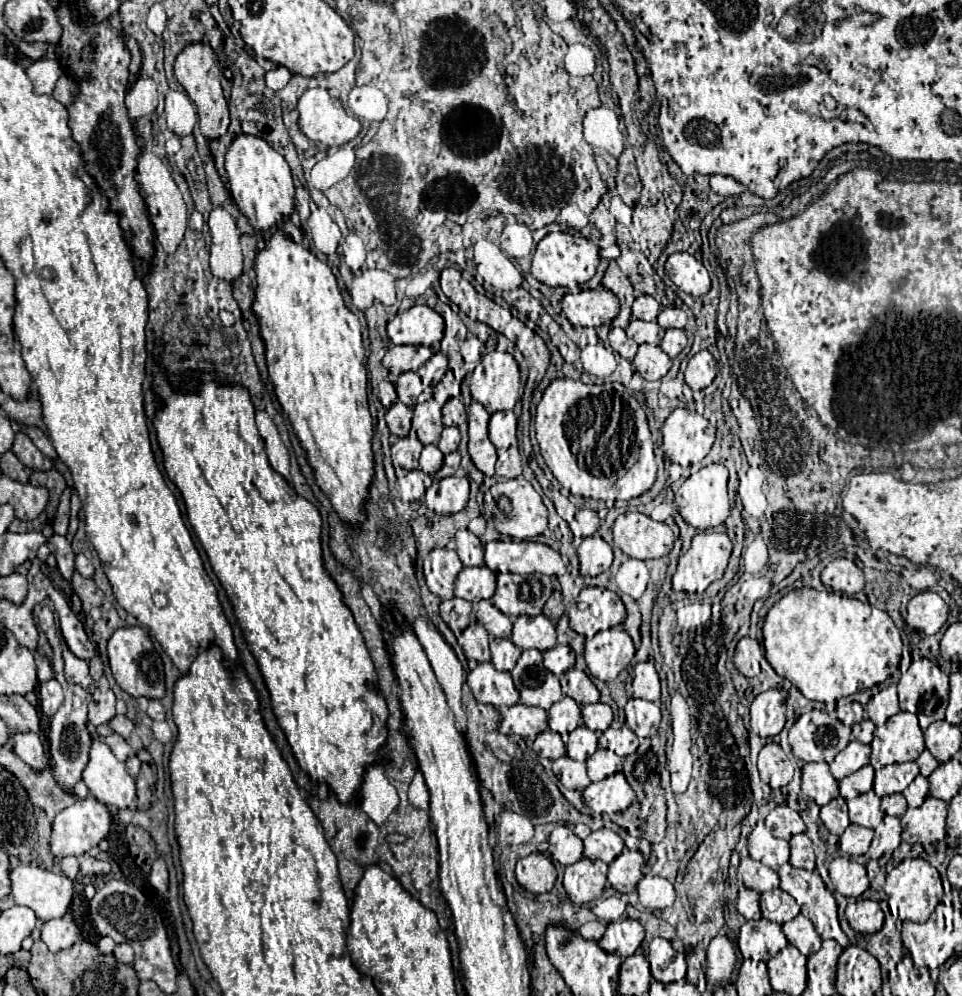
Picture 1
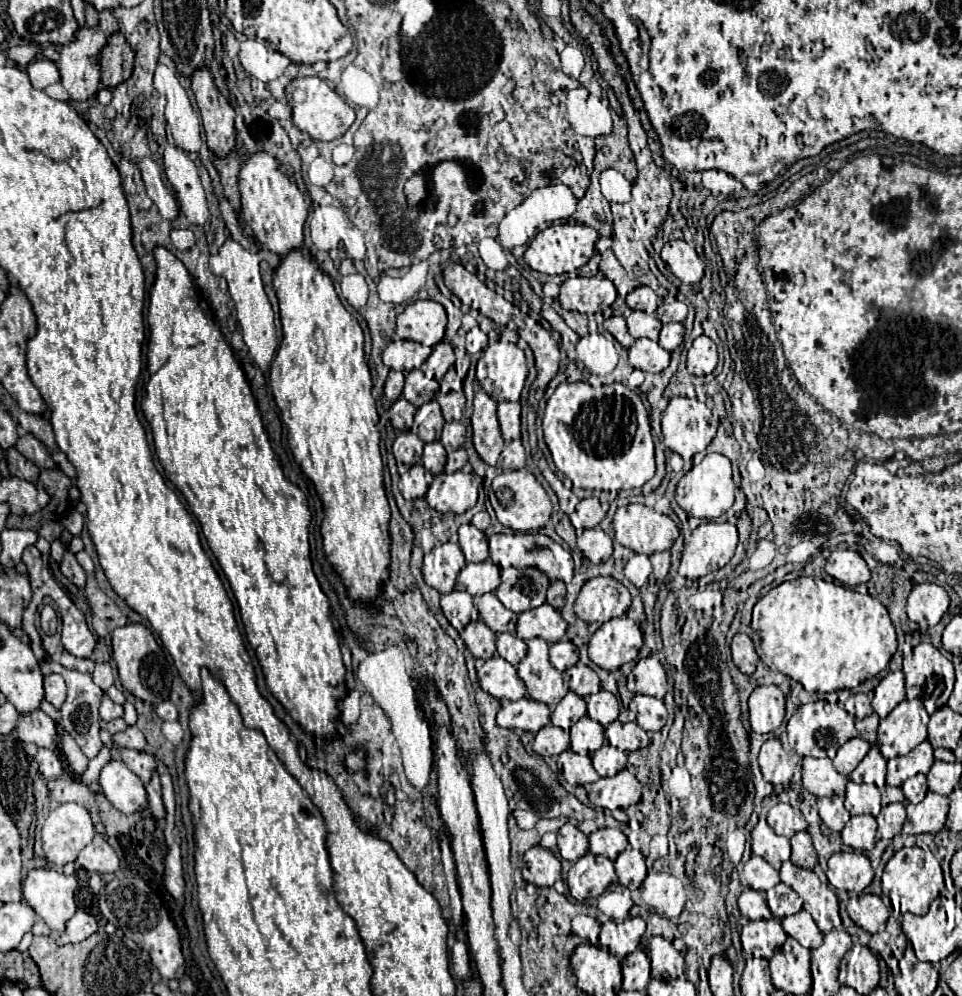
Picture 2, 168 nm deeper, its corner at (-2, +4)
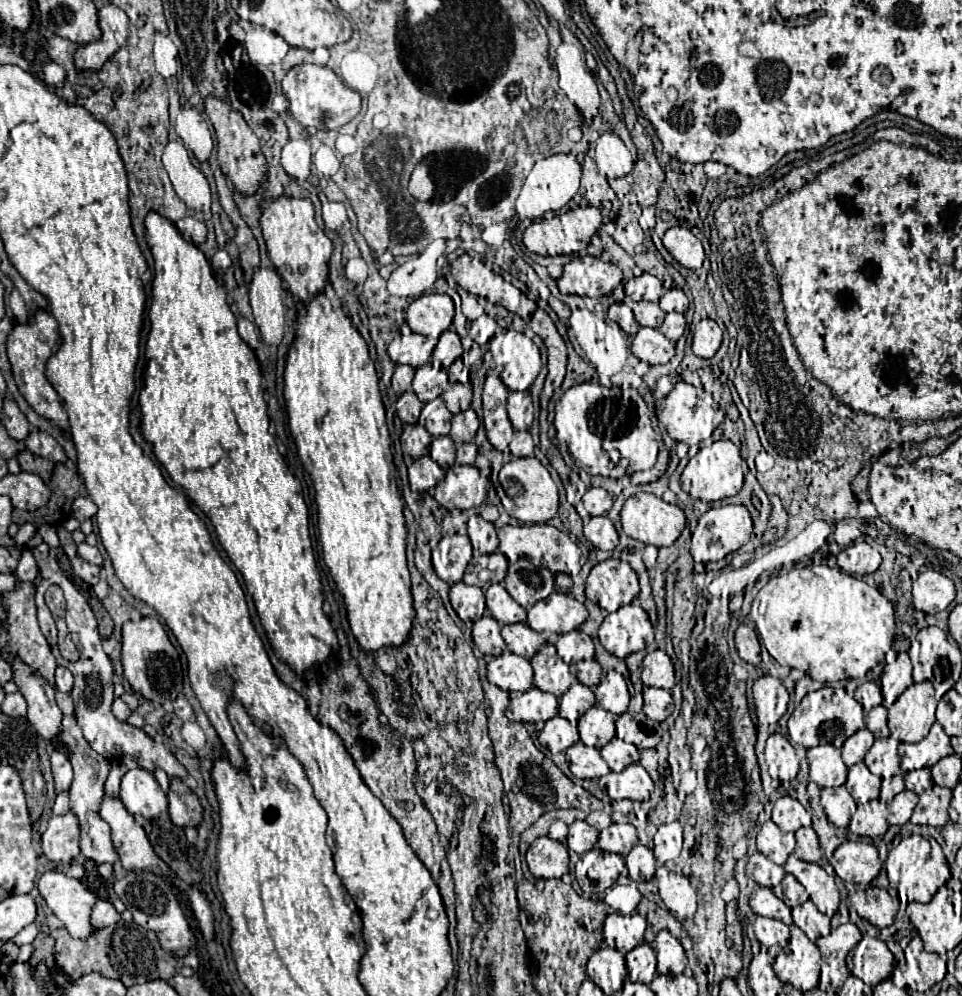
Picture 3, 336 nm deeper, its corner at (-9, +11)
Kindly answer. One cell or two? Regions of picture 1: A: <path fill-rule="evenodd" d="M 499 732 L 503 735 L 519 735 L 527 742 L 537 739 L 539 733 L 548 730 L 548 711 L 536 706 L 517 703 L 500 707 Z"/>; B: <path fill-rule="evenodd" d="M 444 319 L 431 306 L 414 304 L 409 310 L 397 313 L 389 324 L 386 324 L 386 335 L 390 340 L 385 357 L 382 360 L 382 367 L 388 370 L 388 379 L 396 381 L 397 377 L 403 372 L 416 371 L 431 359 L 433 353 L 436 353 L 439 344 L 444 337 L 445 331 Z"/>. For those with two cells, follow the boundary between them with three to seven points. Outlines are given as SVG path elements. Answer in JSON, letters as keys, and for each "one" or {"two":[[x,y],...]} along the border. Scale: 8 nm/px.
{"A":"one","B":{"two":[[391,344],[428,345],[434,352]]}}

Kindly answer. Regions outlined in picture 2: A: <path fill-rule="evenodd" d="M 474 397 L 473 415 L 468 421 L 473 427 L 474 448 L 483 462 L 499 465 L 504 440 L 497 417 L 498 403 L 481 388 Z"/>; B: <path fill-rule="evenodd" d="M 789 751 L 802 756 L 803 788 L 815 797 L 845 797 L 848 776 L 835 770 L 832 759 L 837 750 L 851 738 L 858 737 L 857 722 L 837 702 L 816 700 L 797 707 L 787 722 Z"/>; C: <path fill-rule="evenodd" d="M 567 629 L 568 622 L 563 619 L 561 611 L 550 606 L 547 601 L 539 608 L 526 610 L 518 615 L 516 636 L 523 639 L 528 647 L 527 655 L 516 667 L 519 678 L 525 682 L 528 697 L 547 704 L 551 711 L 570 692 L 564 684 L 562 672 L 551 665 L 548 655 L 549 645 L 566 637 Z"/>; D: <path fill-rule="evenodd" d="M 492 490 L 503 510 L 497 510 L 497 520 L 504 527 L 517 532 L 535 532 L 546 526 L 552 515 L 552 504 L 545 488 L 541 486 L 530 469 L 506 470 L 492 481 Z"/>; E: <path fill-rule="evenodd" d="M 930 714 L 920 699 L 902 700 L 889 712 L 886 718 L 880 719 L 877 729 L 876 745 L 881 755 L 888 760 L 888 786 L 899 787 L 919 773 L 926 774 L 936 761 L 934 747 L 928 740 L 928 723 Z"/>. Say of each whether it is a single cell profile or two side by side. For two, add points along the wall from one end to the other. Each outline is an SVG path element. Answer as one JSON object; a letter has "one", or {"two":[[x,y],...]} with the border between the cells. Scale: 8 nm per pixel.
{"A":"one","B":{"two":[[803,757],[828,756],[832,758]]},"C":{"two":[[526,642],[533,637],[541,637],[550,644]]},"D":"one","E":{"two":[[927,739],[921,741],[907,753],[897,755],[888,760]]}}

